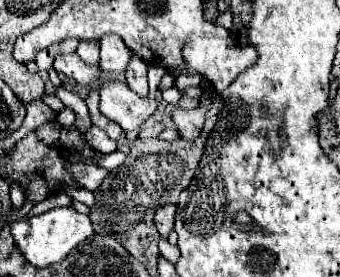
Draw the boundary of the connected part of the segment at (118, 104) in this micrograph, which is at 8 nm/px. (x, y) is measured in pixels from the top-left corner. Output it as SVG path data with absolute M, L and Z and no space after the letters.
M160 66L148 67L148 98L140 98L138 94L134 94L126 82L122 80L112 80L106 82L100 88L100 112L116 122L124 132L130 130L138 130L146 118L150 114L154 114L156 110L156 92L161 77L166 73L166 69Z

